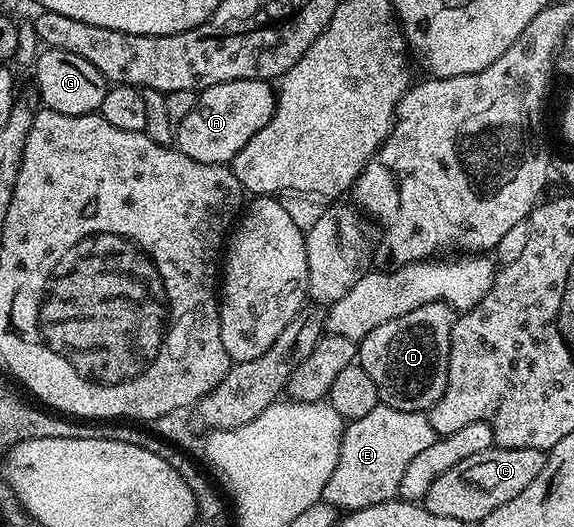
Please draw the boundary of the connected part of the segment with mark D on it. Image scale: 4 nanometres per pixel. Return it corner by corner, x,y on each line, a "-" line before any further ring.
449,303
418,305
418,309
410,309
410,313
402,313
402,317
394,317
386,321
386,325
378,325
378,329
374,329
366,338
359,340
359,365
362,369
366,369
366,373
370,373
374,385
378,385
383,406
426,413
436,404
438,397
442,397
448,377
452,324
457,318
457,312

